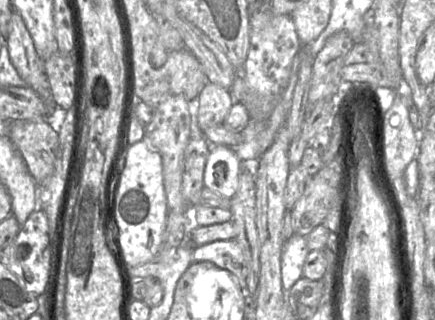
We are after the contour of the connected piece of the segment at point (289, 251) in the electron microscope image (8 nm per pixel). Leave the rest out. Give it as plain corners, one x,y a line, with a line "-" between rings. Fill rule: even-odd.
293,235
284,242
280,263
281,283
286,293
302,277
302,268
309,252
306,236

